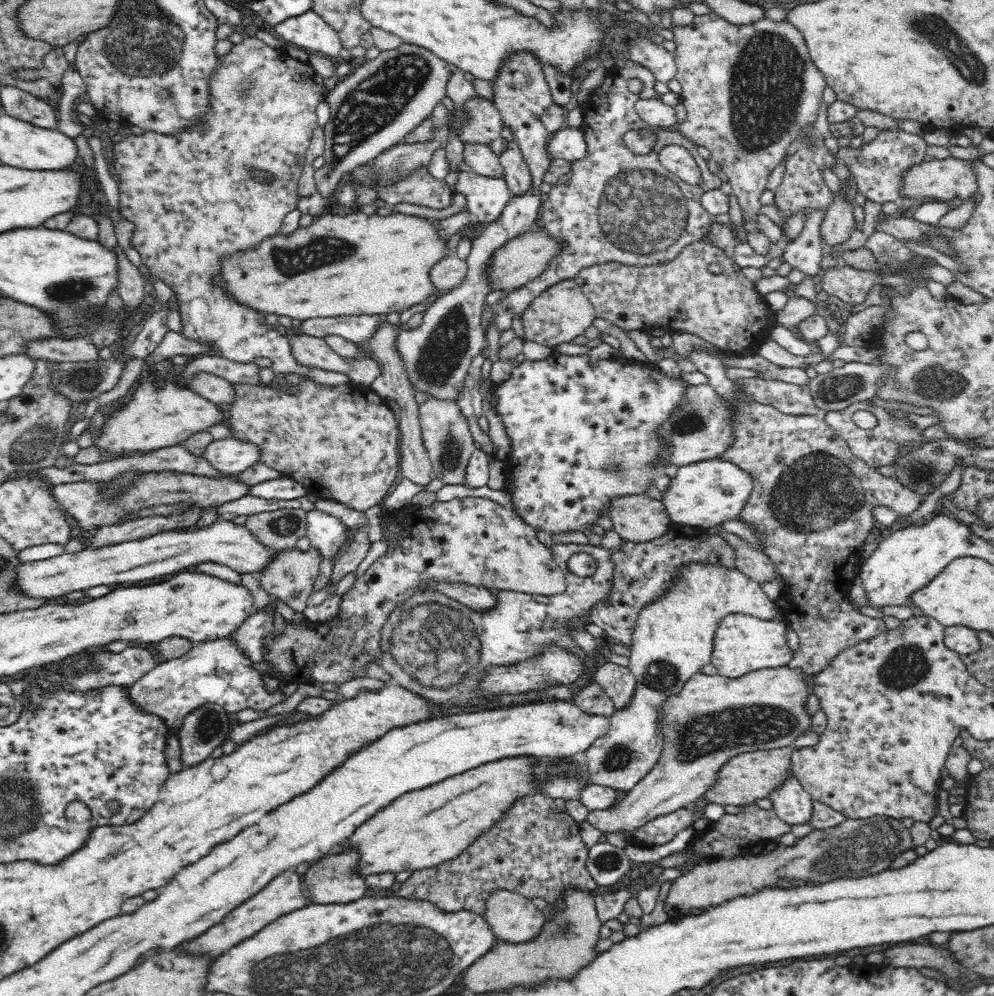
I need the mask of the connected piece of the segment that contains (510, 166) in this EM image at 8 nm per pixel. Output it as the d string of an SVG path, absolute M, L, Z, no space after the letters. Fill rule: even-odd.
M504 125L500 138L505 140L505 150L498 158L504 169L507 188L513 194L530 191L532 178L512 129Z

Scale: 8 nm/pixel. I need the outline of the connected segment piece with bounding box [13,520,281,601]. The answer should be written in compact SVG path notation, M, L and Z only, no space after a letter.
M232 520L216 521L201 529L166 531L150 538L121 542L99 549L87 547L74 554L62 553L45 560L20 563L14 570L13 590L33 600L60 598L74 591L86 591L94 586L132 584L200 564L216 562L242 572L262 572L281 553L264 546L246 526Z

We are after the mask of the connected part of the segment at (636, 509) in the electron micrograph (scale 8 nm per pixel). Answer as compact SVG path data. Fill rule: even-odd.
M628 495L611 502L609 516L623 540L643 543L667 534L674 522L662 501L648 495Z

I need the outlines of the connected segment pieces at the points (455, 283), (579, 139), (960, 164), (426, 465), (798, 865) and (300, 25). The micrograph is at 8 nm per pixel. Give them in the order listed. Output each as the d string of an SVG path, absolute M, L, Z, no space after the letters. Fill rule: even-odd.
M452 255L444 257L442 261L437 262L430 271L430 278L433 285L442 292L451 291L459 287L467 277L468 265L465 260Z
M566 126L552 135L548 142L548 153L554 159L564 159L570 163L588 157L586 134L581 128Z
M948 157L942 160L926 159L922 161L920 166L912 168L908 172L908 176L904 178L901 194L912 196L912 198L916 198L917 202L920 202L926 200L945 201L952 200L952 198L966 200L974 196L978 191L978 177L976 177L976 171L974 171L974 162Z
M384 322L377 326L374 334L364 340L364 343L370 348L372 354L377 355L376 360L380 362L381 373L379 378L374 380L374 384L371 385L371 389L381 397L391 398L395 400L397 407L397 415L399 421L399 431L400 431L400 452L399 452L399 469L400 476L406 478L414 484L419 484L420 486L426 486L432 482L432 463L430 462L430 457L422 444L422 433L420 428L420 421L418 420L418 406L415 398L415 391L409 380L409 376L405 367L405 362L397 352L397 336L400 331L398 325L392 325L390 323Z
M884 815L863 820L846 819L838 826L824 830L816 829L808 836L797 839L795 845L779 847L772 853L743 854L740 858L732 858L732 860L701 863L671 882L663 909L668 918L672 920L691 914L694 909L704 909L714 904L720 904L720 902L732 900L740 894L752 894L764 886L776 886L778 878L794 878L794 880L800 878L800 880L818 884L834 878L860 878L860 876L878 874L878 872L889 869L894 858L914 848L914 846L910 829L902 823L902 819Z
M312 9L287 18L284 22L273 25L273 28L286 43L303 50L316 50L334 57L342 52L343 44L338 32Z

